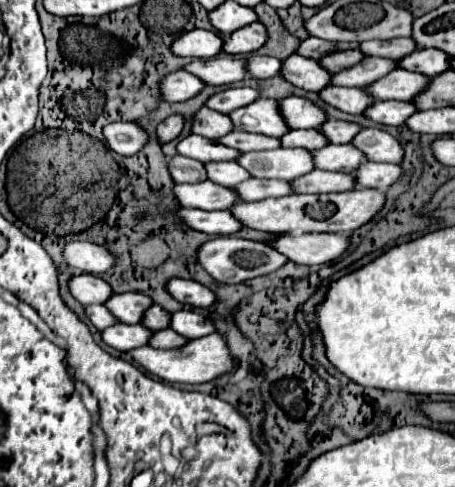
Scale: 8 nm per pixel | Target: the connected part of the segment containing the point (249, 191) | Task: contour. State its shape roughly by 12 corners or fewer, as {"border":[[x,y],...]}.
{"border":[[245,179],[231,191],[241,201],[291,193],[277,179]]}

